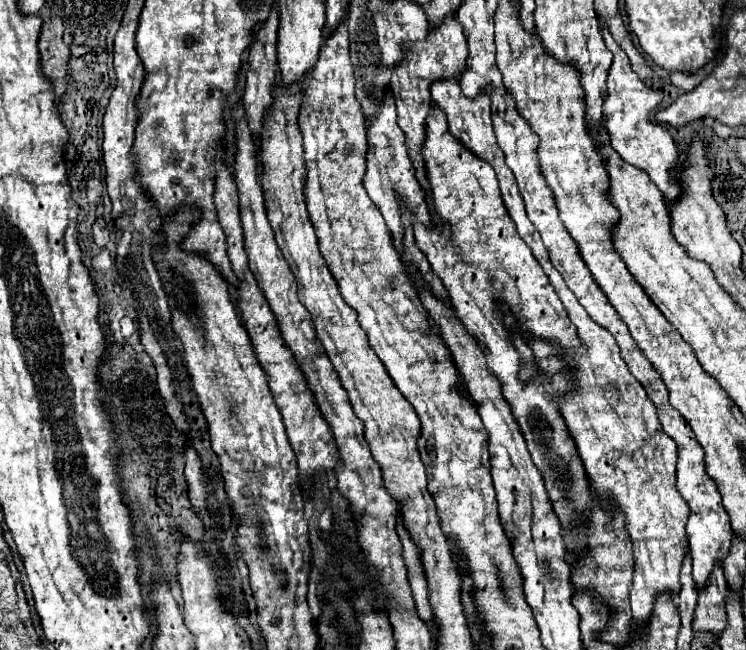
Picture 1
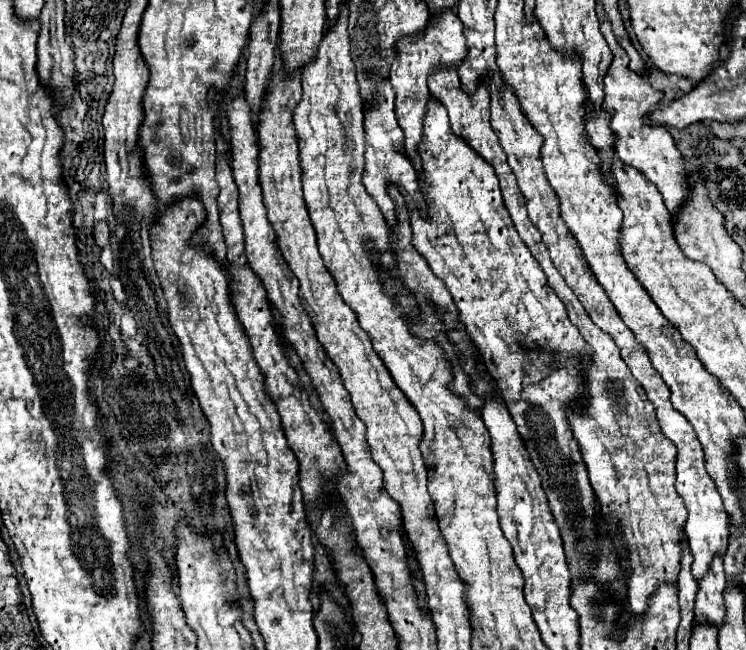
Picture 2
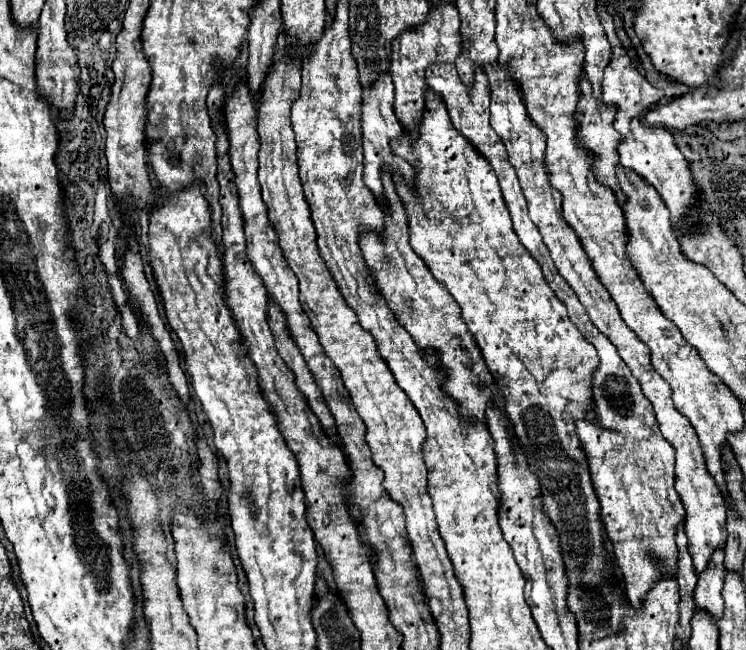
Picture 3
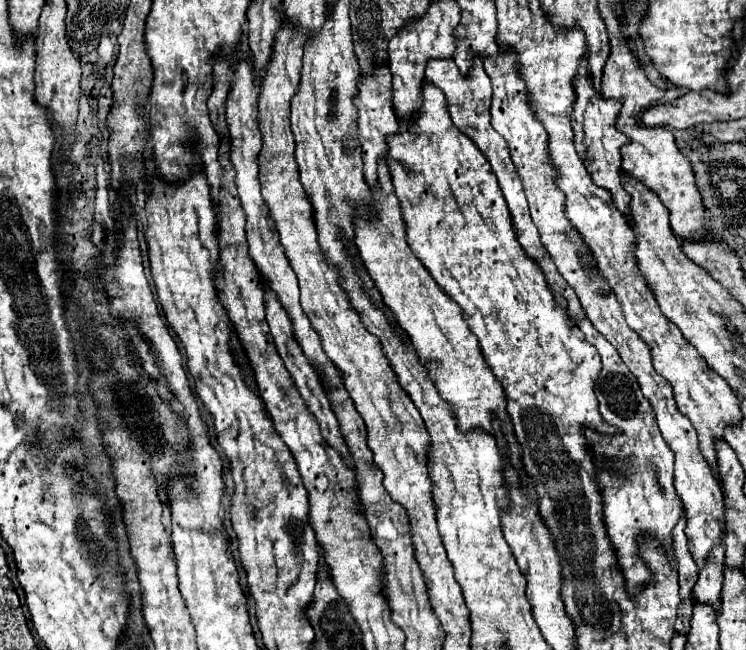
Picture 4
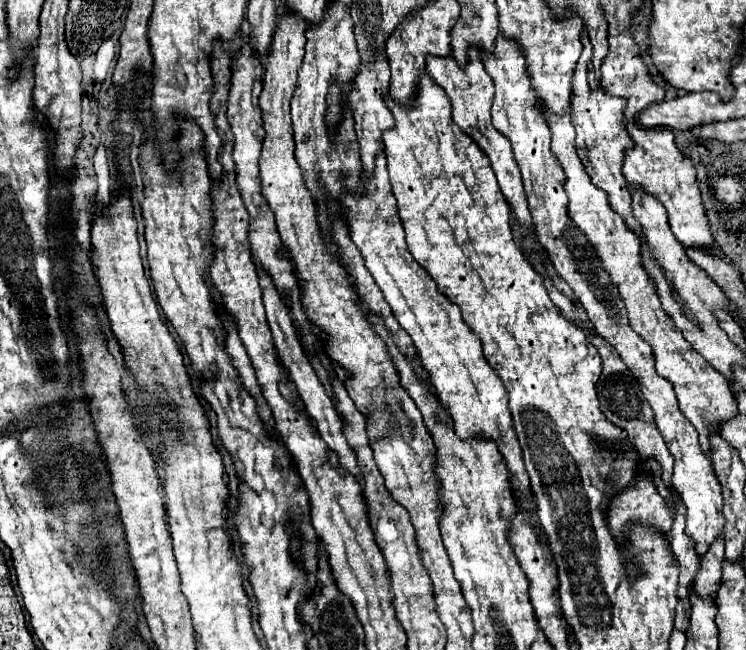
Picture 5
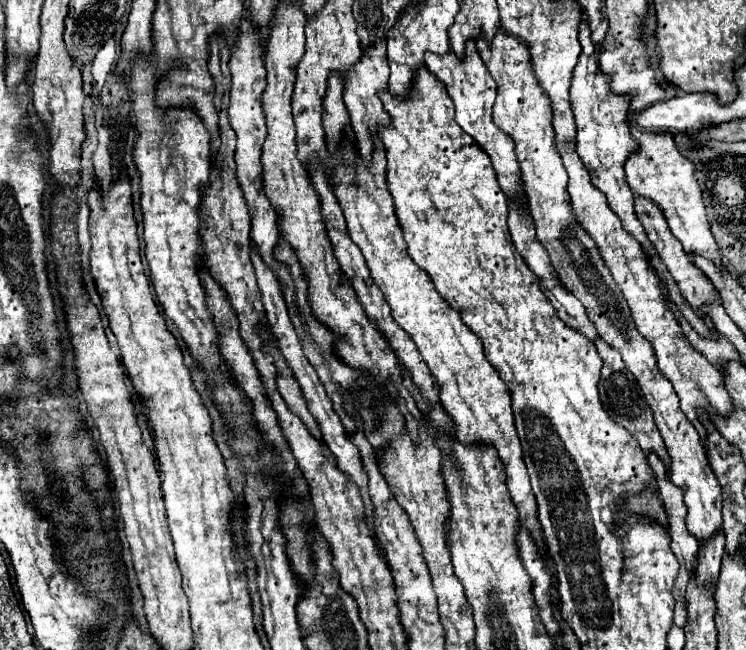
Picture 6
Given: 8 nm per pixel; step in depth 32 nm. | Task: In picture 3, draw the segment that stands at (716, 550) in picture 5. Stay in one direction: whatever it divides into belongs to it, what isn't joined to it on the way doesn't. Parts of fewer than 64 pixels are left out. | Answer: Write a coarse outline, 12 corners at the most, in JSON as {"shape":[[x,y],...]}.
{"shape":[[724,550],[714,552],[694,588],[696,608],[724,612]]}

